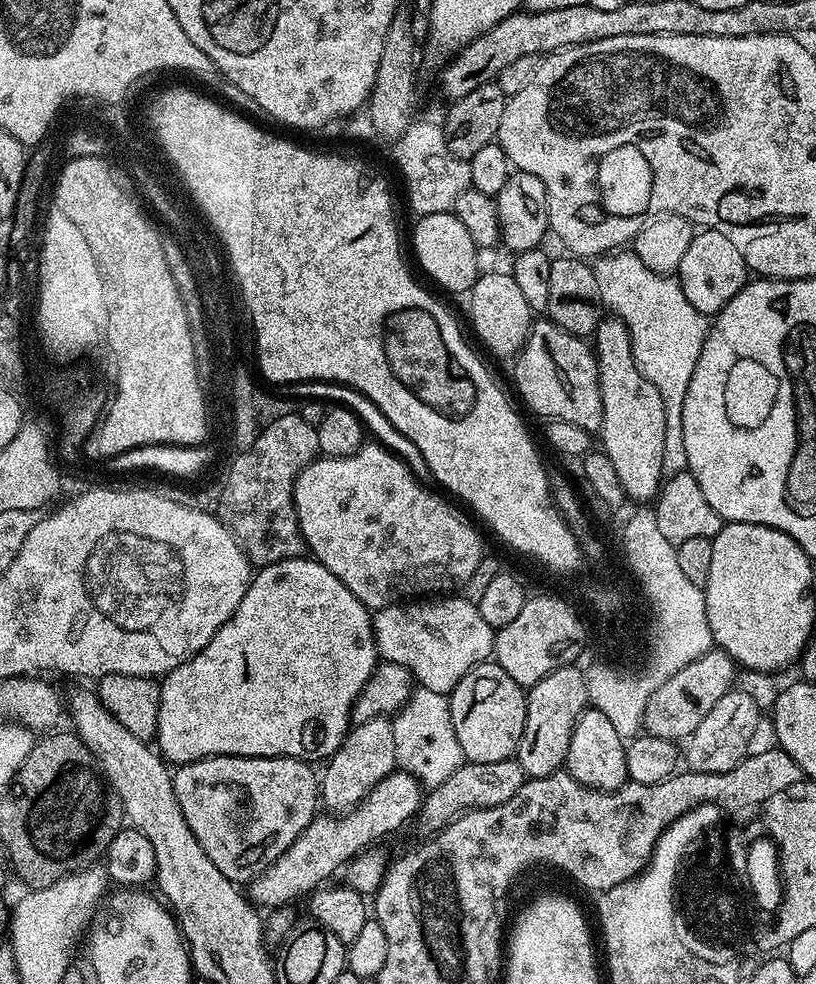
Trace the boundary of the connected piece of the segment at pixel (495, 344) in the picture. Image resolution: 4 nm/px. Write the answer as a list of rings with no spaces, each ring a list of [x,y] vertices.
[[[507,271],[487,272],[476,277],[467,297],[468,308],[472,311],[472,328],[490,351],[512,358],[524,347],[524,341],[532,331],[534,313],[511,274]]]

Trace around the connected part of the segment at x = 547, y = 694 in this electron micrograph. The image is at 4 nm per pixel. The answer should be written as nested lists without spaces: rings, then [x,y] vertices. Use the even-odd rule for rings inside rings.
[[[580,666],[556,668],[546,674],[542,682],[527,689],[526,695],[526,726],[514,758],[520,763],[525,777],[549,776],[565,767],[574,726],[584,709],[589,707],[585,669]]]

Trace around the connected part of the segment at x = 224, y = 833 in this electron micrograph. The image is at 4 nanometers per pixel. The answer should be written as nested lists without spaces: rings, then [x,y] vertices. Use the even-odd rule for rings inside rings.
[[[209,756],[207,760],[195,760],[189,764],[181,764],[175,769],[172,785],[178,798],[178,806],[182,810],[182,818],[186,818],[186,826],[190,826],[194,838],[198,838],[198,846],[202,846],[206,858],[210,858],[210,862],[214,862],[214,866],[218,866],[218,870],[222,870],[226,878],[237,882],[250,882],[265,872],[296,841],[298,834],[306,830],[318,810],[318,776],[317,773],[316,776],[312,773],[308,764],[311,763],[307,759],[298,756]]]

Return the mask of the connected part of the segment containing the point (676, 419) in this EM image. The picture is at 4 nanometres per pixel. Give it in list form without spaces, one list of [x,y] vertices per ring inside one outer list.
[[[616,250],[595,261],[594,278],[598,278],[601,305],[626,326],[632,343],[634,366],[658,390],[666,412],[666,442],[662,449],[662,470],[665,477],[685,471],[688,467],[686,442],[682,438],[682,406],[686,390],[698,364],[709,321],[682,294],[679,279],[672,274],[650,270],[632,250]]]

